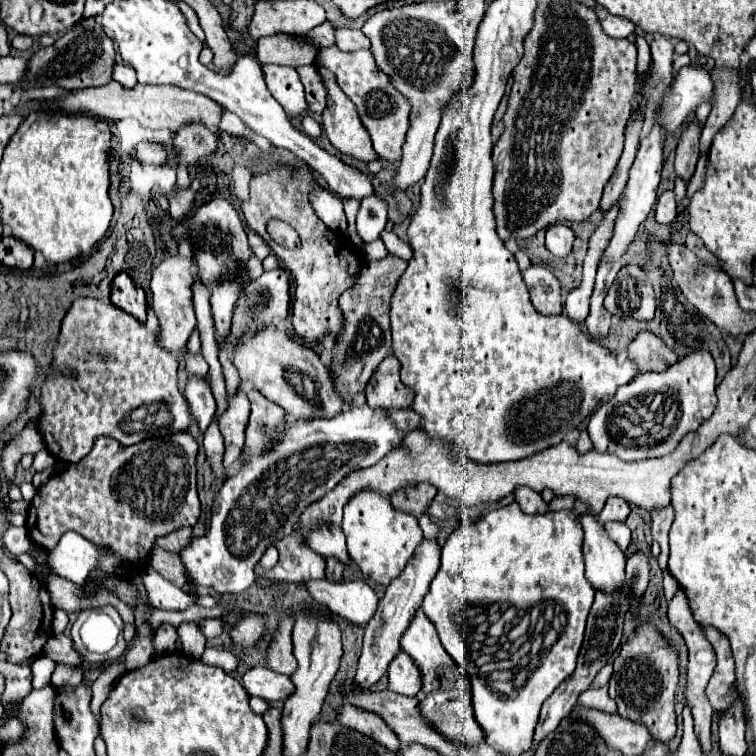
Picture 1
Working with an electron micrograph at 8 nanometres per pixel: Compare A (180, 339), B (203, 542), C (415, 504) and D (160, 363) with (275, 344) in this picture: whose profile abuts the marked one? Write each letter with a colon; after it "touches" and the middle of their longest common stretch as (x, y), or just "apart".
A: apart
B: touches (317, 416)
C: apart
D: apart

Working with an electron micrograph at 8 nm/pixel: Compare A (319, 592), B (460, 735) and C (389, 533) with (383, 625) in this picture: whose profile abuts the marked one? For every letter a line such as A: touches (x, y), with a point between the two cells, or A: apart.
A: touches (374, 613)
B: touches (407, 628)
C: touches (407, 563)

